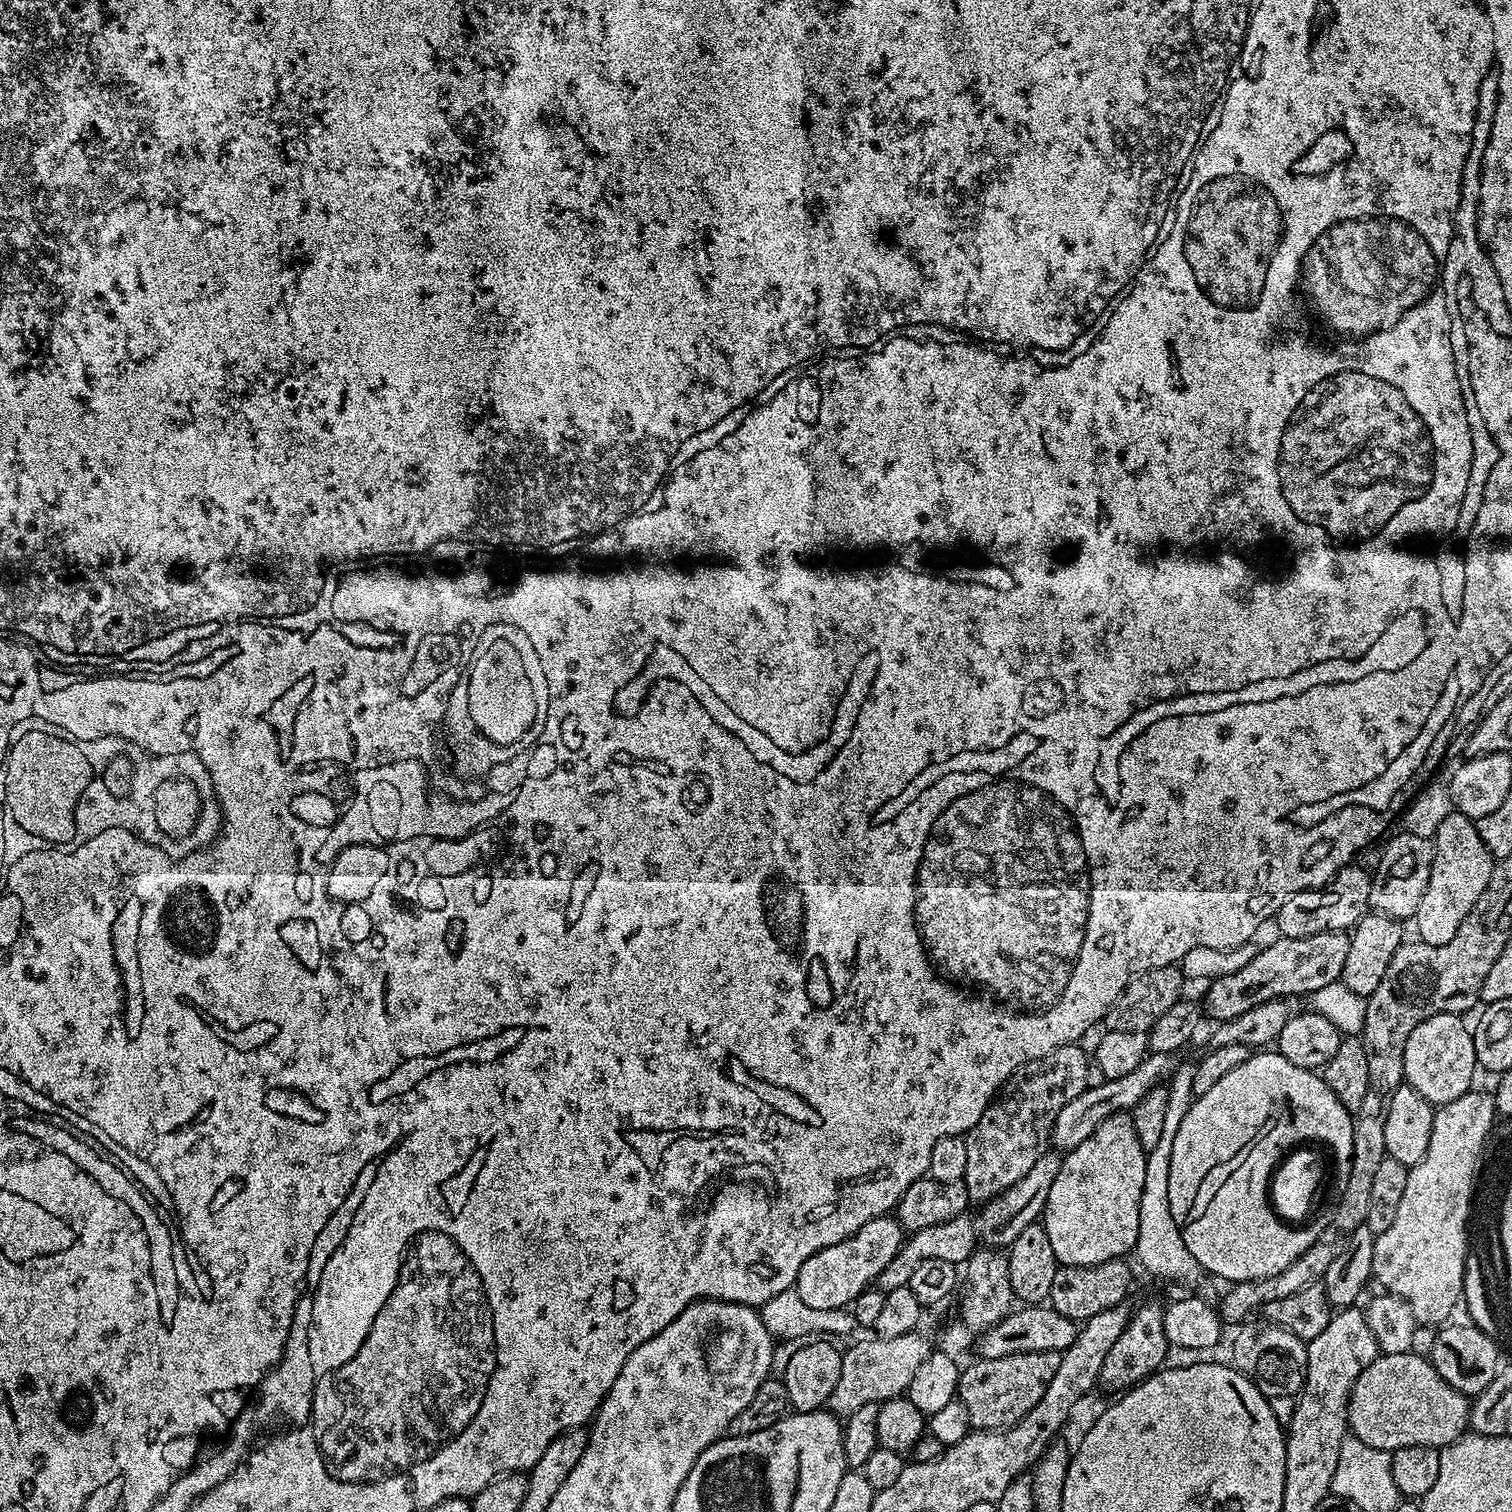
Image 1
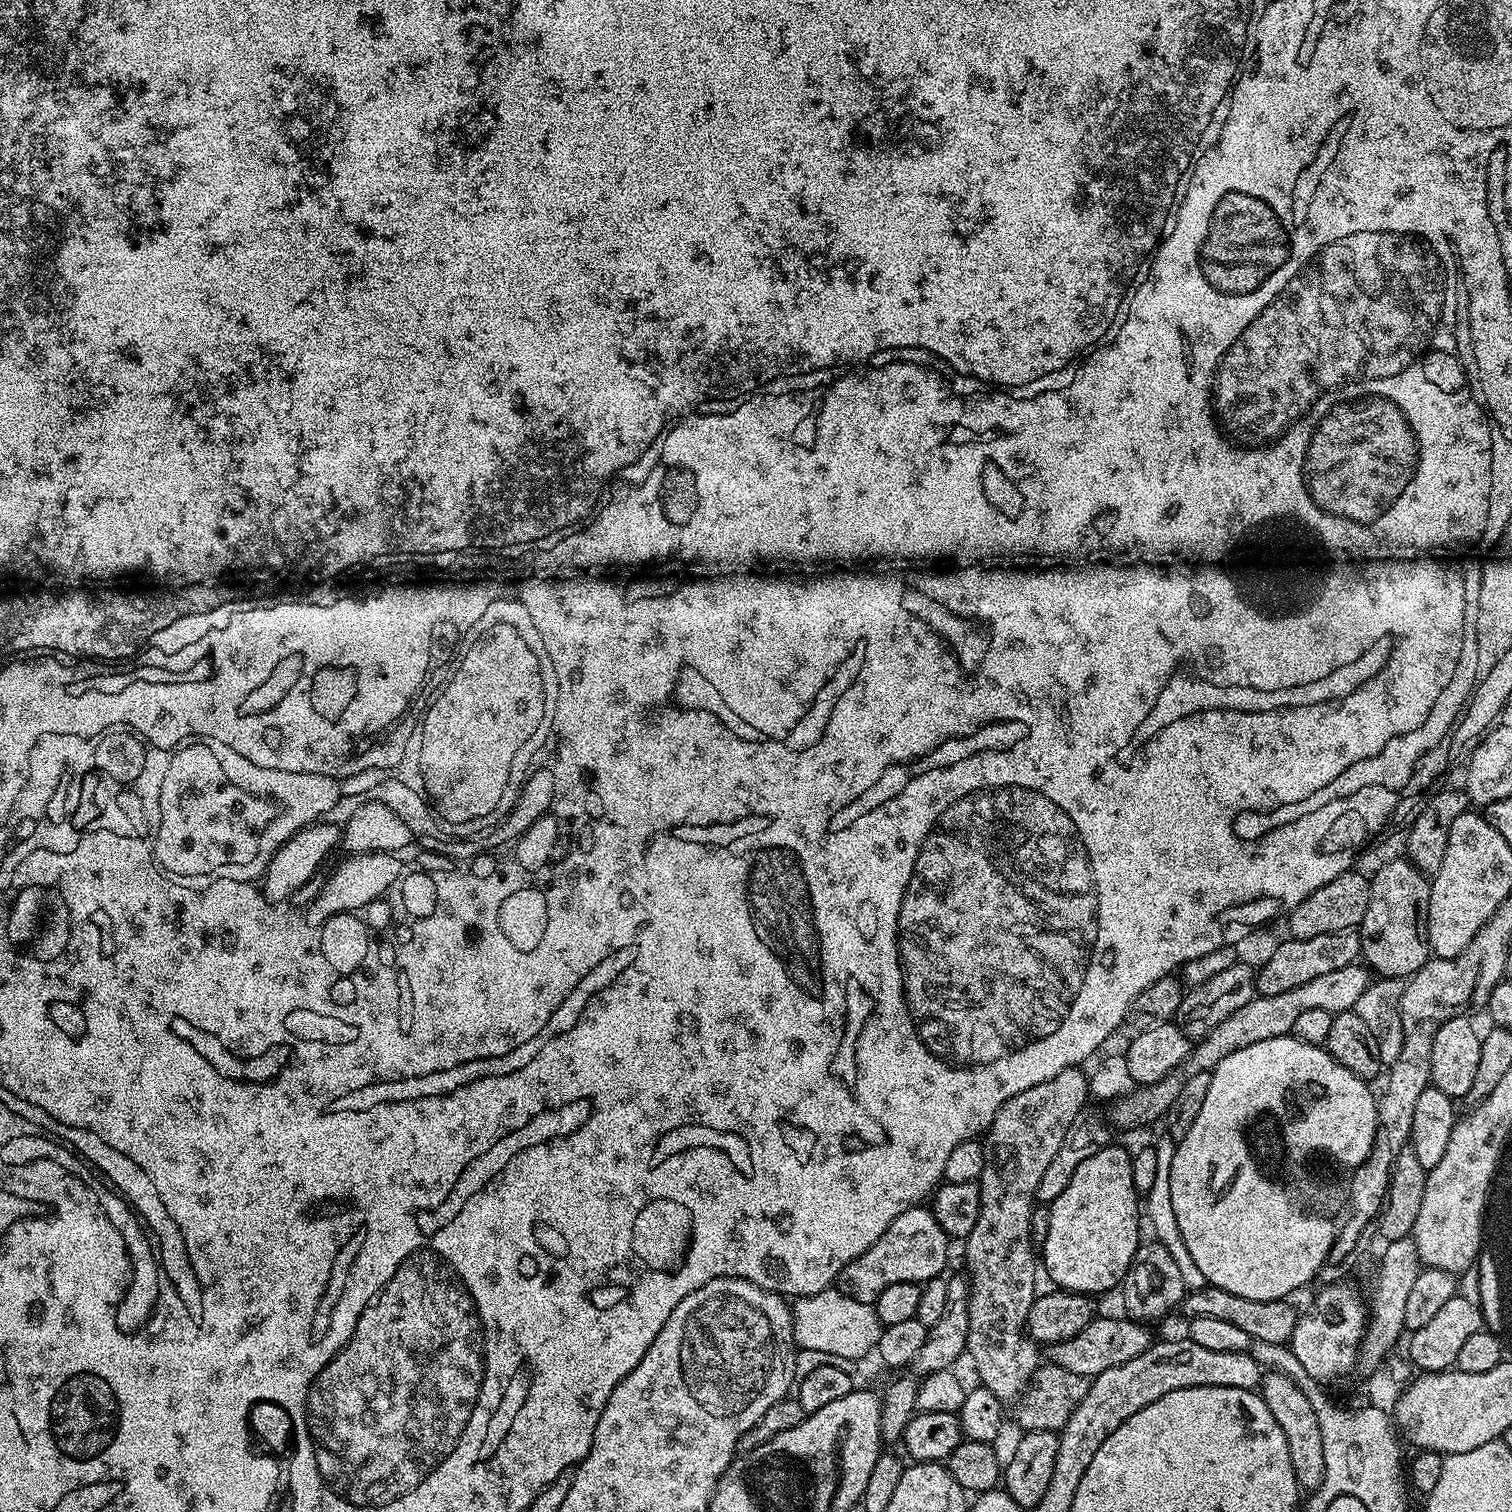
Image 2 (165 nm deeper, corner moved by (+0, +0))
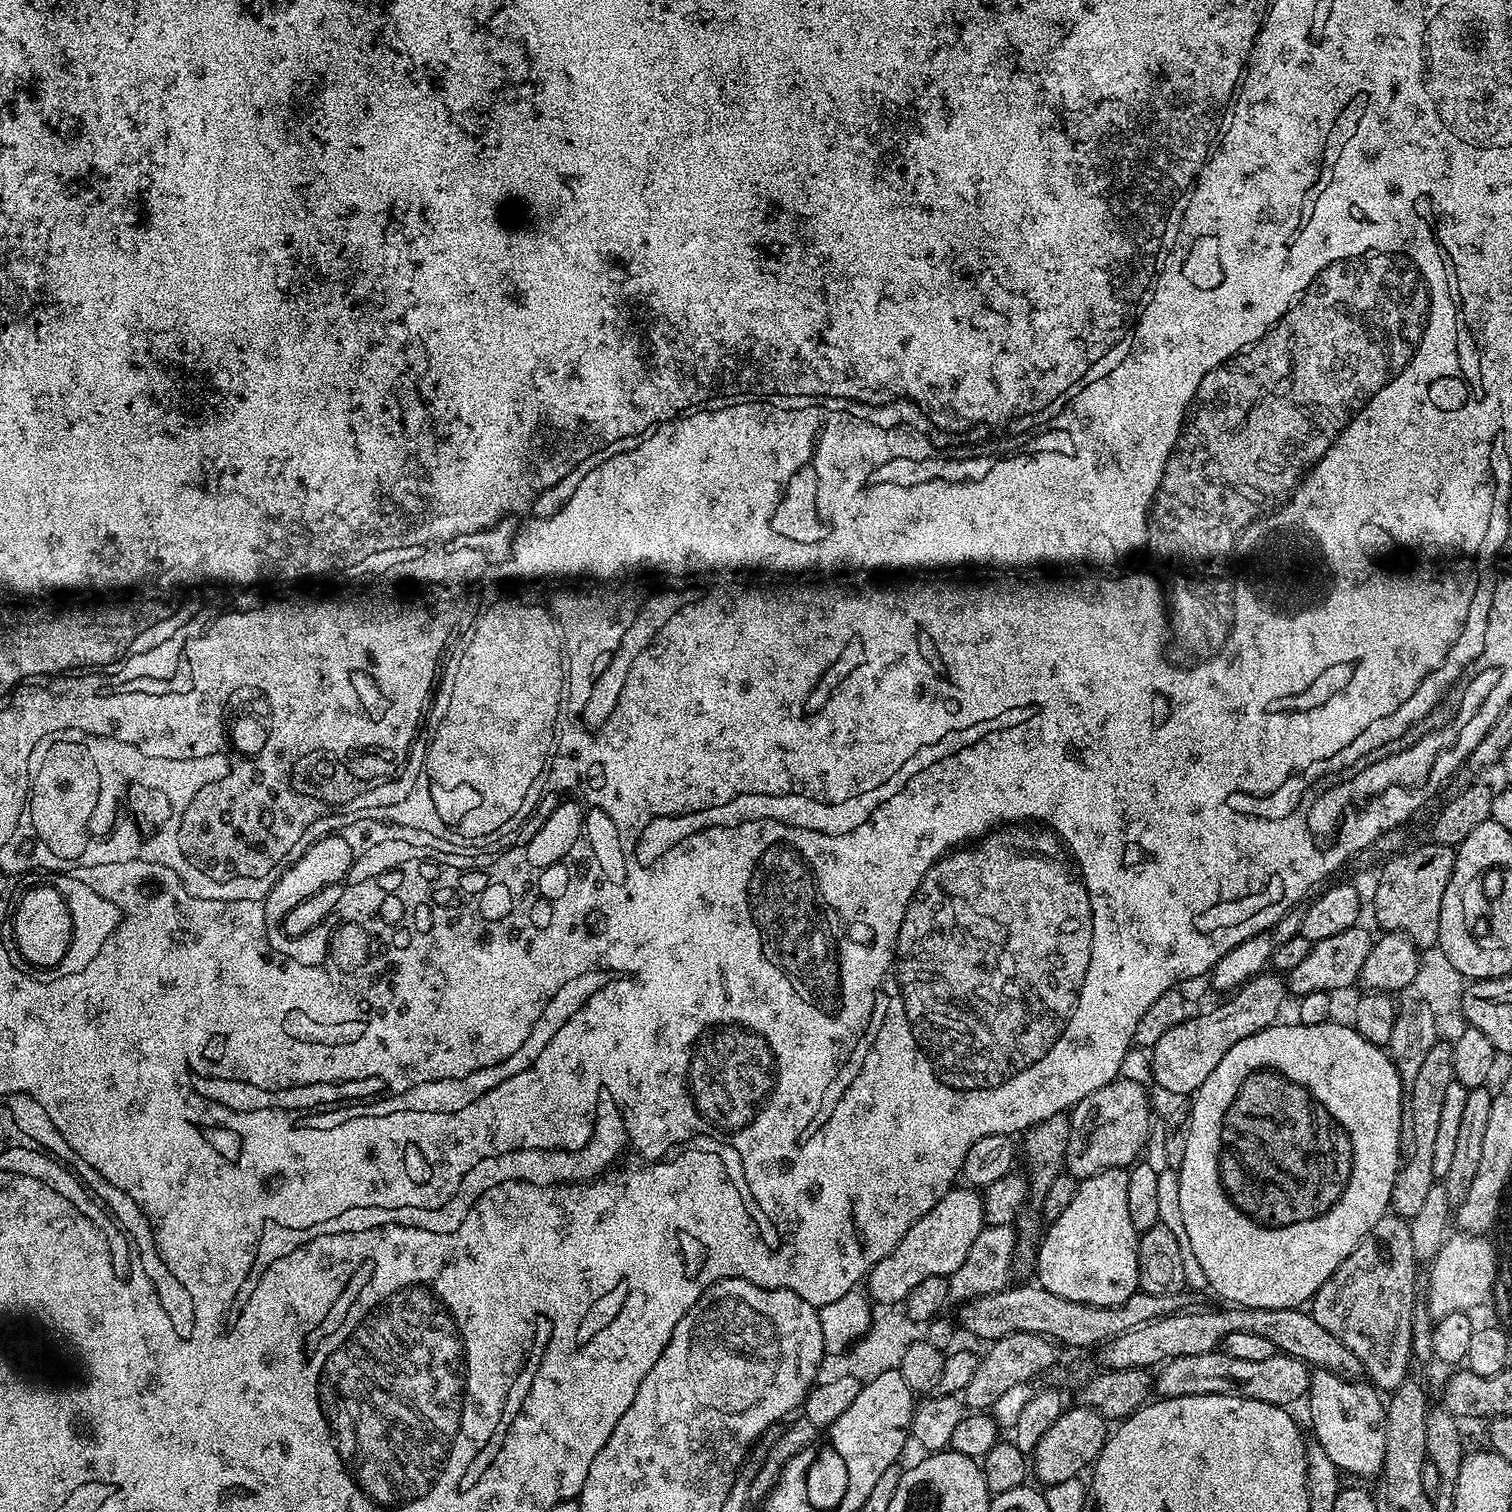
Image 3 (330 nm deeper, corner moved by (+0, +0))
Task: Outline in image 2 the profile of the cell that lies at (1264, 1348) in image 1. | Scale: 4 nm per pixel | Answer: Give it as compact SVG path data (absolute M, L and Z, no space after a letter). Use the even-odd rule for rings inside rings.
M1275 1370L1263 1373L1258 1391L1266 1406L1270 1406L1270 1414L1274 1414L1274 1422L1278 1422L1278 1426L1282 1426L1282 1434L1286 1434L1286 1446L1290 1446L1290 1463L1294 1466L1294 1478L1305 1493L1316 1491L1318 1486L1322 1486L1322 1474L1326 1474L1326 1461L1322 1455L1322 1430L1318 1426L1318 1418L1314 1415L1309 1400L1306 1399L1306 1394L1302 1394L1302 1390L1285 1372Z

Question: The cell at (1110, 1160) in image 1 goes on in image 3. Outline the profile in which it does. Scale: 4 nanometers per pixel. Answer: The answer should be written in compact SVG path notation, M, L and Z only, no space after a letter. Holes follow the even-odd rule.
M1111 1168L1110 1170L1102 1170L1098 1174L1088 1176L1084 1180L1079 1181L1076 1185L1076 1193L1070 1201L1070 1206L1066 1206L1065 1212L1055 1220L1053 1224L1047 1225L1048 1233L1044 1236L1044 1241L1040 1244L1040 1249L1036 1252L1036 1276L1039 1287L1050 1290L1050 1294L1058 1294L1058 1298L1066 1298L1070 1302L1082 1302L1090 1306L1098 1306L1099 1308L1116 1308L1122 1302L1126 1302L1126 1298L1130 1298L1130 1294L1134 1294L1140 1287L1140 1275L1138 1274L1138 1233L1134 1222L1130 1222L1130 1197L1126 1190L1126 1182L1128 1181L1128 1172L1123 1168Z

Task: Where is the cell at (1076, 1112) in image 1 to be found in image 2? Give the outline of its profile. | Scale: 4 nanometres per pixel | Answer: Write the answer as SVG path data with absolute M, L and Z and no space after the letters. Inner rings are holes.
M1357 962L1350 966L1342 966L1342 970L1333 970L1331 974L1322 974L1302 986L1294 986L1294 990L1286 990L1286 994L1255 995L1246 1006L1236 1010L1222 1022L1218 1022L1209 1033L1206 1033L1204 1038L1189 1051L1188 1059L1184 1061L1182 1067L1175 1068L1156 1084L1136 1086L1132 1092L1112 1100L1110 1104L1112 1109L1107 1109L1106 1112L1111 1127L1116 1130L1140 1128L1143 1124L1154 1123L1155 1120L1163 1121L1167 1117L1170 1106L1174 1106L1189 1076L1199 1072L1211 1072L1218 1062L1222 1062L1222 1058L1226 1058L1226 1054L1234 1054L1234 1050L1254 1046L1254 1042L1266 1042L1266 1038L1289 1035L1294 1022L1298 1022L1298 1017L1305 1010L1326 1010L1333 1014L1353 1011L1358 998L1366 994L1369 983L1369 969L1363 963Z

